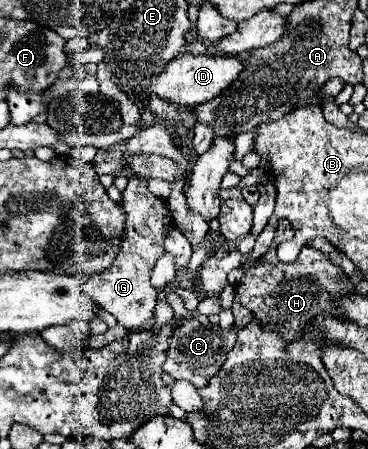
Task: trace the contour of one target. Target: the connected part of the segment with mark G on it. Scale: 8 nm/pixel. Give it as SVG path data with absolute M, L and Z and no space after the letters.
M141 177L129 179L123 191L121 207L127 219L125 219L125 233L121 239L119 253L107 271L87 279L87 283L83 285L83 291L87 299L93 299L93 303L109 311L121 325L125 325L127 329L137 329L141 323L153 317L153 311L157 305L157 289L151 287L149 277L155 263L165 253L163 239L165 239L165 231L173 227L173 217L167 201L153 195L147 189L147 181Z

